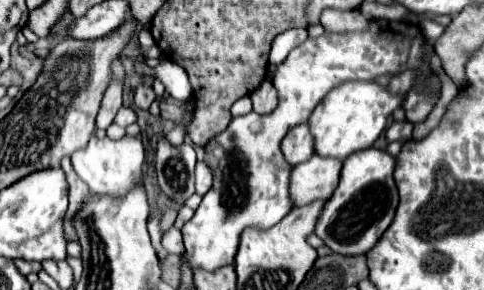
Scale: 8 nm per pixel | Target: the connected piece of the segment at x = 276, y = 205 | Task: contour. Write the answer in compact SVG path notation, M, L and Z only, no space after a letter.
M373 20L369 32L345 32L345 34L331 34L325 32L319 38L309 38L303 46L297 46L289 56L283 66L277 68L273 76L273 86L279 94L279 106L271 114L255 114L251 112L249 116L239 116L233 118L229 128L209 140L205 146L205 164L213 172L213 186L211 190L203 196L199 208L195 210L195 216L185 222L181 228L183 242L185 242L185 256L189 262L189 268L201 268L201 270L219 270L223 266L233 264L239 236L247 226L259 226L259 228L271 228L275 226L289 210L293 208L291 196L289 196L289 184L291 184L291 166L283 158L281 152L281 140L285 134L305 122L313 108L323 100L323 96L339 86L339 82L345 80L371 80L383 74L399 74L409 68L429 68L427 62L423 62L423 46L429 44L421 32L419 26L413 26L409 22L391 22L391 20Z

